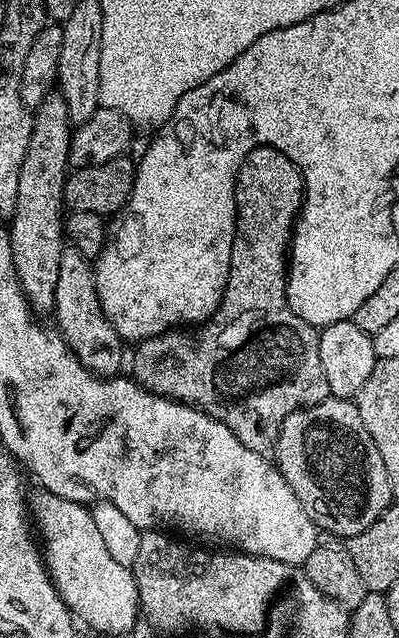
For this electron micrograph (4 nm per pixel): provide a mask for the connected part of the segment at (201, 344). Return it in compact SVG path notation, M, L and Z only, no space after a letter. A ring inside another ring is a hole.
M257 146L255 149L241 161L241 166L237 170L237 179L235 180L235 204L237 205L237 226L233 230L233 243L231 244L231 264L229 265L229 275L227 276L227 284L225 285L225 291L221 293L221 303L218 304L217 310L214 312L212 321L203 322L194 325L192 328L174 328L167 331L165 334L159 336L151 336L150 338L144 338L141 342L136 343L134 354L131 354L131 362L133 358L133 371L131 371L131 377L133 381L138 382L145 390L150 390L153 394L158 394L164 398L172 398L175 402L183 402L187 406L194 406L197 410L202 410L207 416L211 416L215 420L219 420L219 424L227 424L227 428L231 428L235 432L235 436L239 436L239 440L247 448L251 448L255 452L259 452L263 455L268 455L270 451L277 445L277 437L279 436L279 428L283 424L283 420L291 412L296 410L302 410L305 406L314 406L323 401L324 398L330 397L329 389L327 388L327 376L323 376L323 363L319 360L319 340L317 335L319 333L318 327L313 326L308 322L296 309L295 311L289 307L289 298L285 295L285 253L289 250L289 241L293 238L293 221L297 218L297 213L302 213L303 210L303 195L305 187L307 185L306 179L301 177L301 169L298 168L292 160L286 156L283 152L279 152L274 146Z

